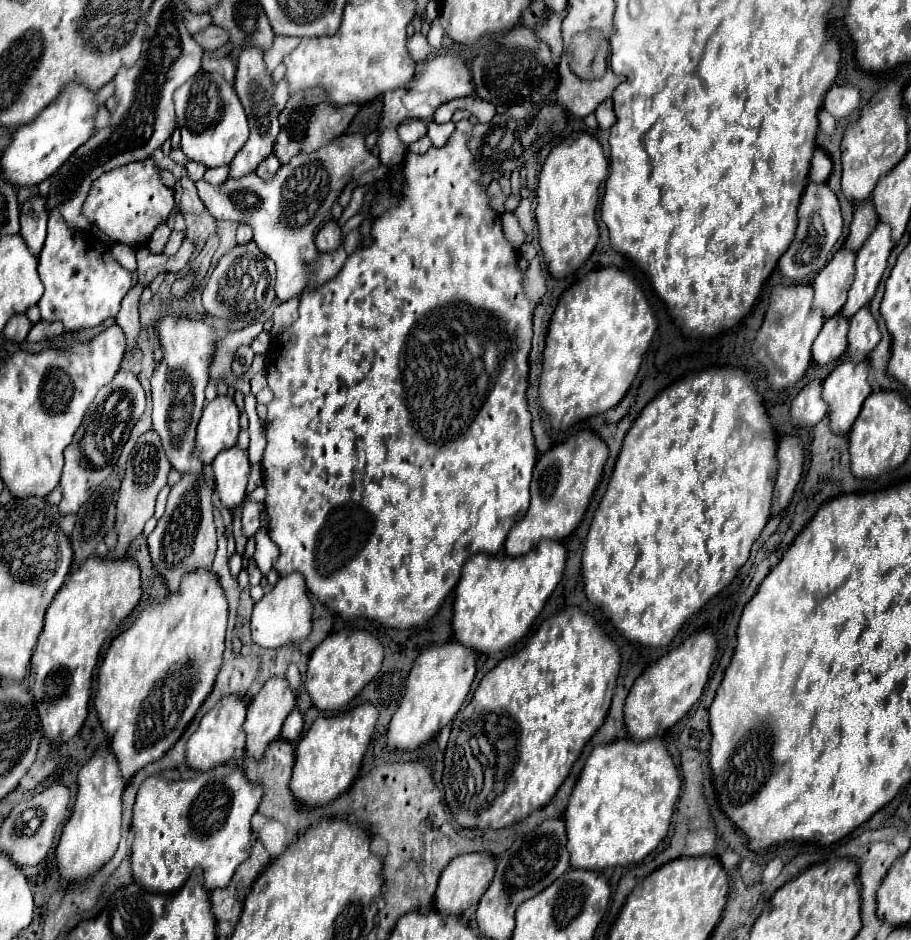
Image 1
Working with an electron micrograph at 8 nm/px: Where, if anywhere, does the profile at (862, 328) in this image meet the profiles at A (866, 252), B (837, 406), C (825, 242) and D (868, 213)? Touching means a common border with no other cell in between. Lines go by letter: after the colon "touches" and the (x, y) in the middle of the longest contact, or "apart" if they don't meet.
A: touches (859, 309)
B: touches (856, 361)
C: apart
D: apart

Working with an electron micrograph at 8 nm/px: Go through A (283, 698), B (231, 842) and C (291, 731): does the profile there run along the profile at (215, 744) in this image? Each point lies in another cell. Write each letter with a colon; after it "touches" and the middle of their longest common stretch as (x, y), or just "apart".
A: touches (243, 728)
B: touches (216, 766)
C: apart

